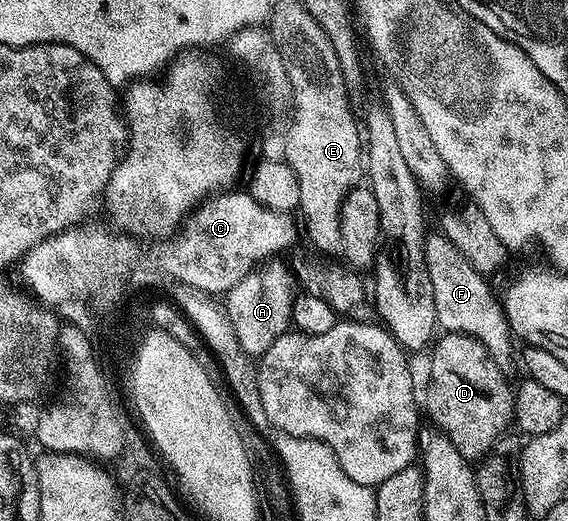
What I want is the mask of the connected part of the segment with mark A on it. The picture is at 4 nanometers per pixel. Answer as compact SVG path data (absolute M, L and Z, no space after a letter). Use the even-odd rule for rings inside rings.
M268 261L256 268L238 285L226 292L224 307L229 313L230 323L237 334L238 344L246 354L259 357L264 355L289 330L292 323L292 304L294 300L294 278L288 265L282 261Z

